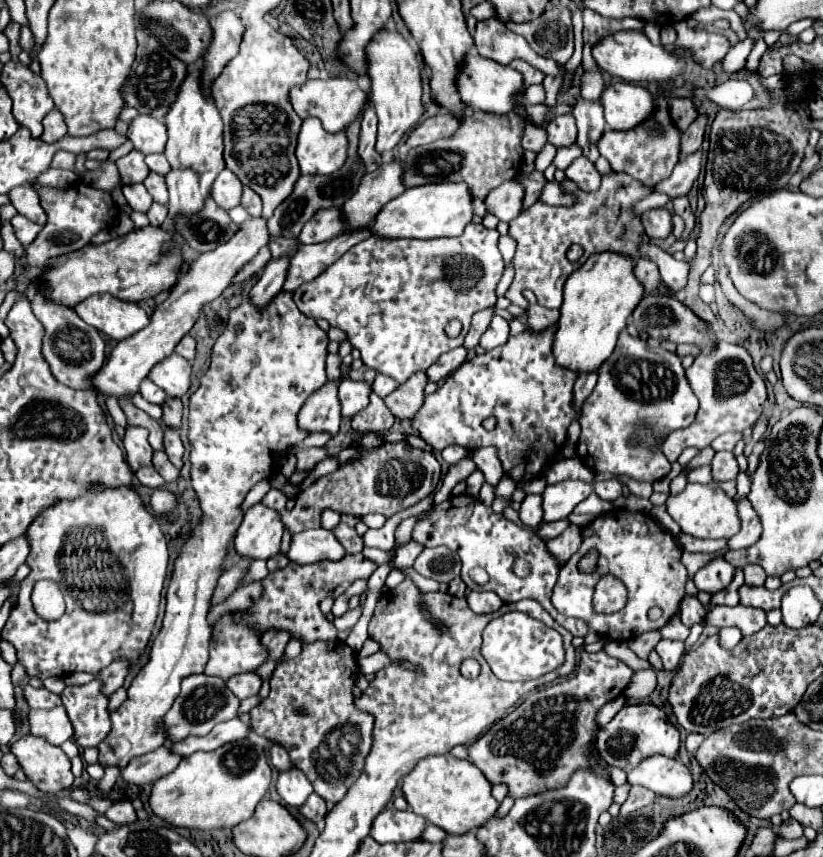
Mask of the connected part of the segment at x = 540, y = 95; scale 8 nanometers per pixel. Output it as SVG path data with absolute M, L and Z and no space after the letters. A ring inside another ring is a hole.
M533 85L533 87L527 87L527 103L529 105L537 105L537 103L543 103L545 101L545 87L543 85Z

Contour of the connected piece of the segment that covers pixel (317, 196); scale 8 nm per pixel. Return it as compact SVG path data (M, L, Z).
M355 121L349 129L347 129L347 137L349 137L349 159L343 165L343 169L335 171L333 175L301 175L293 193L275 209L273 217L269 219L269 233L273 237L287 237L287 239L297 239L303 225L315 215L315 211L323 209L323 207L341 207L359 187L359 181L363 179L363 165L359 161L357 155L357 139L359 139L359 121Z

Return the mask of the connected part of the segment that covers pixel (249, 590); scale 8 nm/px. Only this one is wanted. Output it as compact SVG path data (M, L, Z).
M251 583L251 585L247 585L247 587L241 587L241 589L237 589L225 603L221 603L221 605L217 605L217 607L213 607L211 611L209 611L209 615L207 615L207 621L209 621L209 625L213 625L223 613L231 613L231 611L235 611L235 609L247 609L255 599L259 599L261 597L261 583Z

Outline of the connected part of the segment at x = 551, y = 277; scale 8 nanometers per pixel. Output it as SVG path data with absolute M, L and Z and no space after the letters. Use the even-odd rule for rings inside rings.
M615 171L603 175L599 191L593 193L579 191L579 187L569 179L561 183L561 189L567 193L577 193L577 203L573 203L571 207L535 203L519 217L509 221L509 235L517 241L517 251L513 259L515 277L505 297L513 305L519 305L523 309L527 309L527 299L523 297L525 289L535 293L539 305L547 309L559 309L563 299L565 279L575 269L579 269L589 255L599 251L615 251L621 255L637 257L641 245L643 225L641 225L641 215L635 213L635 203L651 195L653 189L643 187L643 183L631 179L631 175L619 175ZM573 243L579 243L583 247L583 257L575 263L571 263L565 255Z

